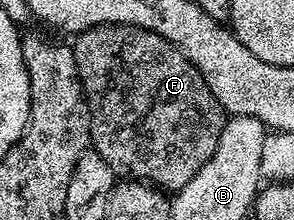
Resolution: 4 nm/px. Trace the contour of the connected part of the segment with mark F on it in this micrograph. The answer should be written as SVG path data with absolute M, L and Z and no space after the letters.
M113 24L81 30L74 39L73 49L75 63L79 69L79 79L83 85L83 95L87 98L87 107L91 117L91 146L105 160L105 164L109 164L116 175L122 176L124 179L150 182L152 186L157 186L164 192L178 192L181 188L185 188L185 184L189 184L189 180L193 180L193 176L197 176L197 172L201 172L201 168L209 160L209 156L213 156L213 152L217 148L217 140L221 140L225 121L223 105L217 100L217 96L213 96L213 92L209 92L209 84L205 84L201 72L197 72L195 65L173 43L140 26Z

